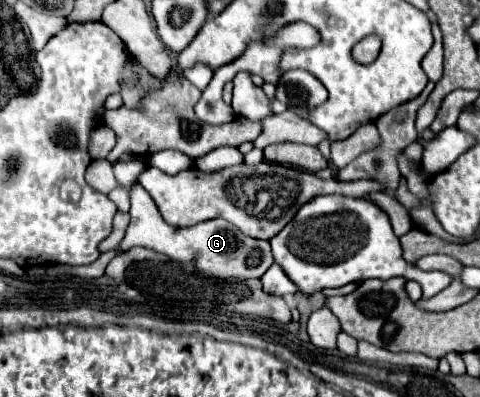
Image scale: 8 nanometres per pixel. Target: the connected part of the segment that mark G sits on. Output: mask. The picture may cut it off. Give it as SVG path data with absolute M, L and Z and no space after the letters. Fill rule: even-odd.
M95 160L89 164L87 174L85 174L87 184L91 188L95 188L97 192L109 193L109 198L123 212L129 210L129 192L131 192L131 224L129 224L125 240L121 244L121 252L127 252L129 248L135 248L135 246L145 246L149 250L157 250L157 252L169 256L171 262L187 264L187 262L195 260L195 268L199 272L203 272L205 276L213 278L213 280L223 280L223 282L229 278L235 278L235 280L261 278L267 272L267 268L273 264L269 242L255 240L255 238L241 234L231 222L217 218L217 220L201 222L191 228L173 228L173 226L165 224L153 198L143 190L141 184L137 184L137 178L145 168L147 168L147 164L139 162L139 160L117 162L117 164L109 164L105 160ZM115 178L117 178L117 182L115 182Z

